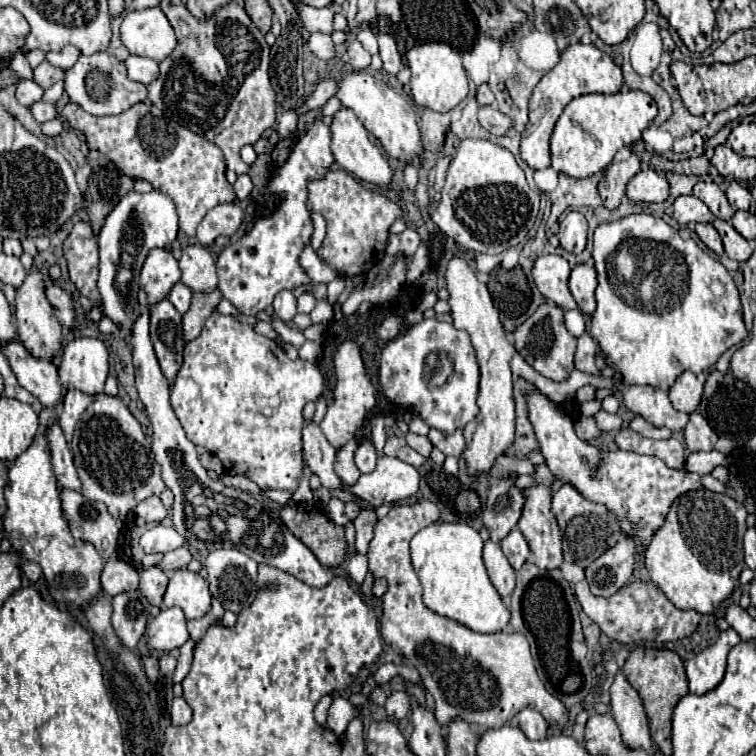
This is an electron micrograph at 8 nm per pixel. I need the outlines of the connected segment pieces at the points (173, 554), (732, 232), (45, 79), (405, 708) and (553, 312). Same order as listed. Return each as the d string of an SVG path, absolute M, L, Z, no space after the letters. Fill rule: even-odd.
M181 546L181 548L177 548L177 550L167 552L167 554L163 556L159 568L165 570L165 572L169 572L169 570L177 570L177 568L187 566L191 560L193 560L193 552L191 552L187 546Z
M715 220L713 226L717 228L717 232L721 234L721 240L723 240L723 246L725 246L725 252L731 260L737 260L737 262L745 262L753 250L751 250L751 244L731 226L731 222L725 222L725 220Z
M45 60L45 62L41 62L33 72L35 72L33 80L35 80L41 88L49 88L49 86L53 86L55 82L59 82L59 80L61 80L61 74L63 74L63 70L61 70L61 68L51 66L47 60Z
M399 690L399 692L393 692L387 702L385 702L385 710L387 710L387 716L389 718L405 718L411 710L411 696L407 690Z
M543 302L515 332L515 350L543 376L551 380L565 380L573 372L573 354L577 346L577 338L571 336L563 322L565 310L553 302Z

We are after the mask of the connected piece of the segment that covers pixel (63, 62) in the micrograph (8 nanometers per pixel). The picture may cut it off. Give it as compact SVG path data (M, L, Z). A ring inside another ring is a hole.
M67 46L63 52L49 52L49 54L47 54L47 60L49 60L51 64L63 66L63 68L73 66L73 62L77 62L77 58L79 58L79 50L73 48L73 46Z

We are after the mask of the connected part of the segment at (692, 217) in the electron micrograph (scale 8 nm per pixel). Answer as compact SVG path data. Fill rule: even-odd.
M679 196L673 204L675 212L673 212L673 218L681 224L681 226L687 226L687 224L697 224L697 222L713 222L715 216L713 212L707 208L705 202L701 202L697 196Z

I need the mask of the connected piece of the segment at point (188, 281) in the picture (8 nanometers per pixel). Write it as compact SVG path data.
M185 246L183 256L179 258L181 266L181 282L191 288L191 292L207 294L217 288L217 272L215 272L215 260L211 254L201 246Z

